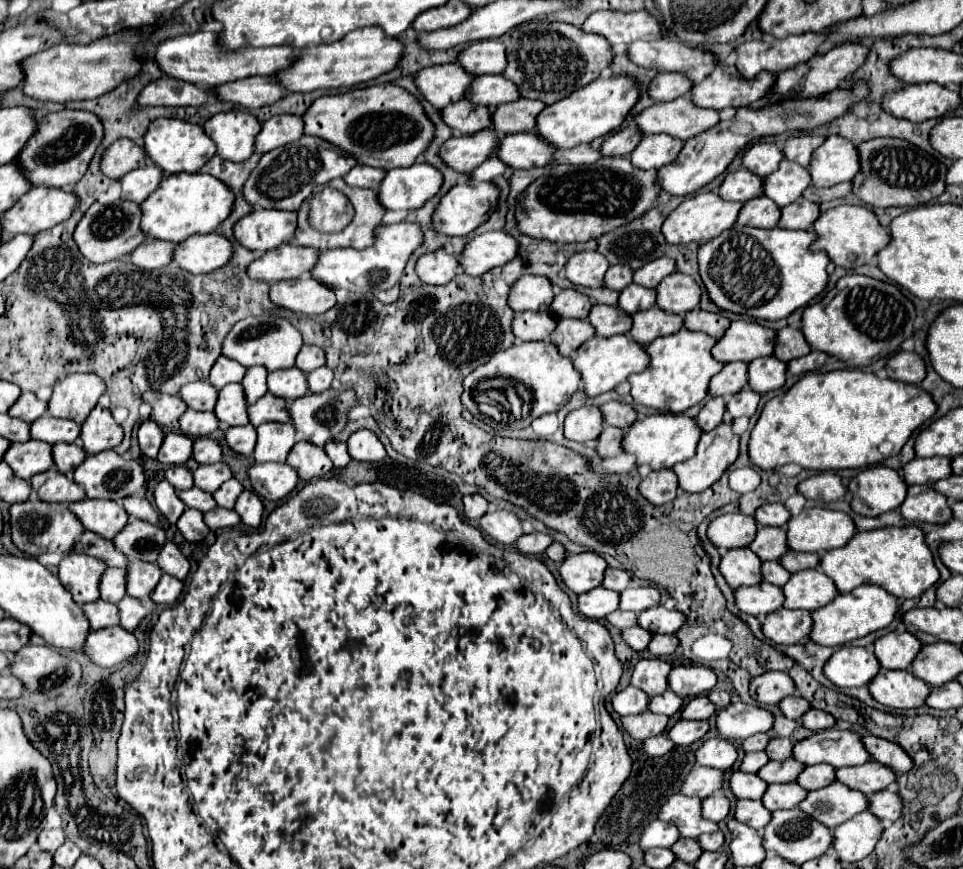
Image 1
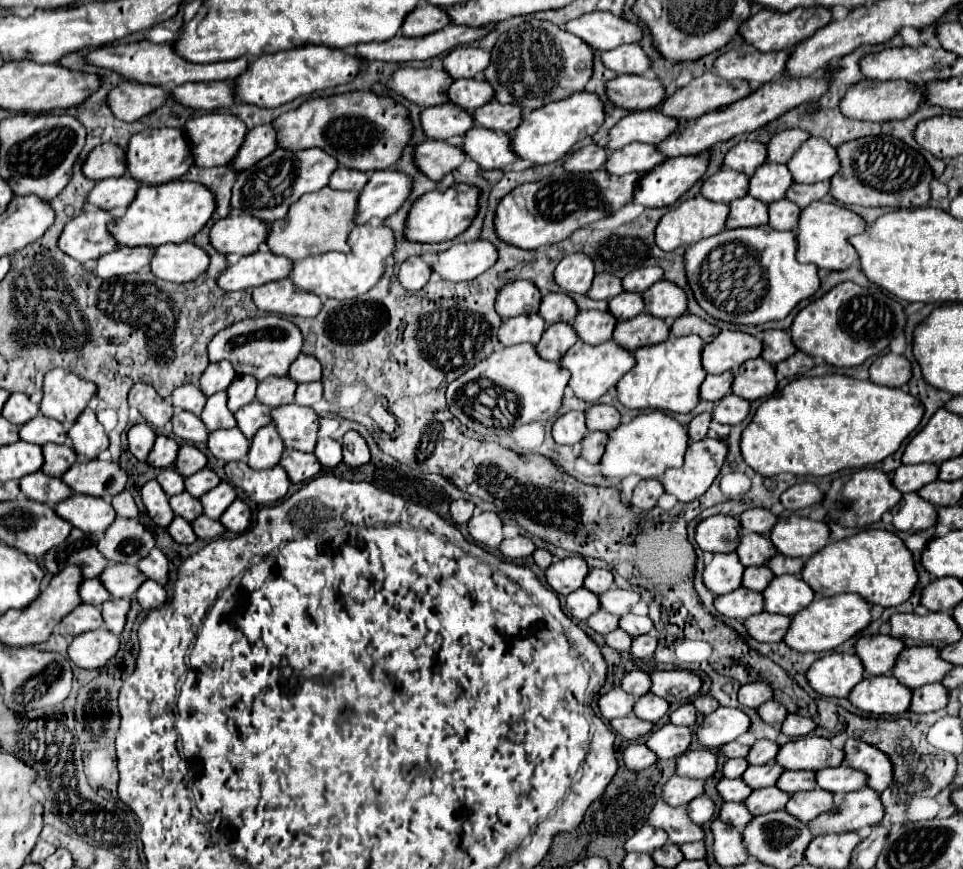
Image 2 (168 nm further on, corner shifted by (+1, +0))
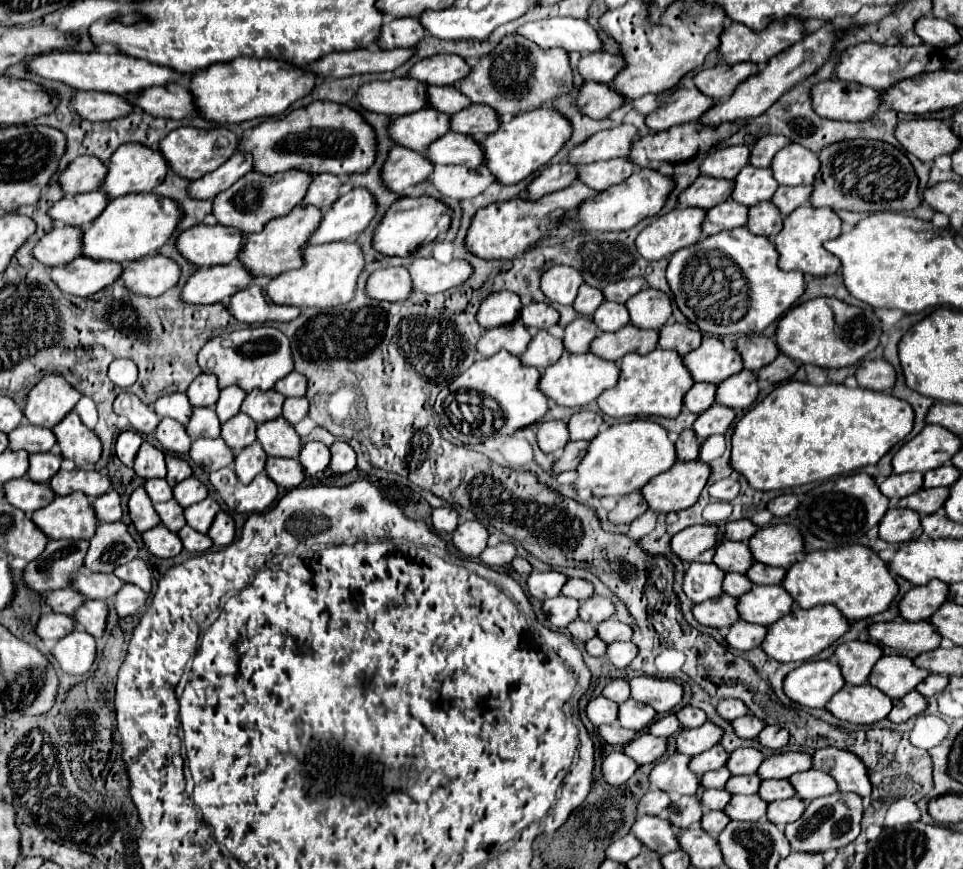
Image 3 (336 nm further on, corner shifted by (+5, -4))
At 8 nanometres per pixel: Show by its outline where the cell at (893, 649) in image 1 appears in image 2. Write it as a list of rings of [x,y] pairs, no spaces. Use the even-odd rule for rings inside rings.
[[[885,634],[861,636],[855,642],[855,654],[859,656],[863,668],[871,676],[891,674],[891,666],[895,664],[895,656],[903,650],[903,640],[891,638]]]

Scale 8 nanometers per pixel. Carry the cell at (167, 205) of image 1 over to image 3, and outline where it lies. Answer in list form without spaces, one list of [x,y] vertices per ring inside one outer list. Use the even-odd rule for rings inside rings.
[[[127,194],[107,204],[101,216],[83,230],[83,256],[93,260],[115,260],[131,262],[143,256],[155,254],[173,236],[173,230],[183,220],[183,210],[173,198],[159,194]]]

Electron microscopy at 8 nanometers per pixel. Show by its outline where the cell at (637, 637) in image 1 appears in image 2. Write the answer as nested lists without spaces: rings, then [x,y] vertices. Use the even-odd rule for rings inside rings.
[[[617,628],[617,630],[613,630],[611,634],[605,636],[605,644],[607,644],[609,648],[613,648],[615,652],[625,652],[625,650],[631,648],[631,636]]]

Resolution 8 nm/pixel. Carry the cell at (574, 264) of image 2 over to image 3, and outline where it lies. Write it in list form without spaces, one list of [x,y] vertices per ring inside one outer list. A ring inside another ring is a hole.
[[[553,266],[541,276],[541,290],[549,298],[549,302],[573,304],[583,278],[579,270],[571,266]]]

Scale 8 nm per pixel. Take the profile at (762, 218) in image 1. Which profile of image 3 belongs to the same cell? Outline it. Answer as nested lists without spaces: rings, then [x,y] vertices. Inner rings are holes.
[[[727,200],[719,206],[713,206],[711,210],[707,210],[707,218],[703,222],[703,236],[747,226],[747,212],[749,208],[735,200]]]

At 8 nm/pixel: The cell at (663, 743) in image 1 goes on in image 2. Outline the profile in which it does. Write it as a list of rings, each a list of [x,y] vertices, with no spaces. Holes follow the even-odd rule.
[[[629,744],[629,746],[623,750],[625,768],[631,770],[631,772],[641,772],[641,770],[645,770],[647,766],[651,766],[655,760],[657,760],[655,754],[651,754],[651,750],[645,748],[645,744]]]

